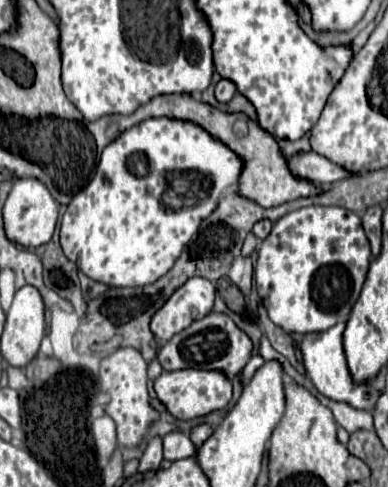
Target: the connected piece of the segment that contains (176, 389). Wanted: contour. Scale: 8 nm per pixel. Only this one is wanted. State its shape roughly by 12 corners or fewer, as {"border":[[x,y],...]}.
{"border":[[163,371],[157,399],[177,419],[225,409],[221,371]]}

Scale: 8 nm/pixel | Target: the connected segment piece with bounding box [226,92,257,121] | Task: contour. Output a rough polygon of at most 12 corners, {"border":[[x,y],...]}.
{"border":[[236,92],[227,105],[227,112],[244,112],[257,120],[253,105]]}

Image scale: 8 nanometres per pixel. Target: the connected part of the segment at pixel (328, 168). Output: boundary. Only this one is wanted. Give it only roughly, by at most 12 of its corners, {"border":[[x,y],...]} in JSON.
{"border":[[315,151],[285,159],[293,177],[317,185],[351,177]]}

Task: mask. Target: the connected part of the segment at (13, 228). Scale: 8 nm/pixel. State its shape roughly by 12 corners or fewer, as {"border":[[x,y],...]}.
{"border":[[15,179],[3,209],[5,233],[45,245],[59,207],[37,179]]}

